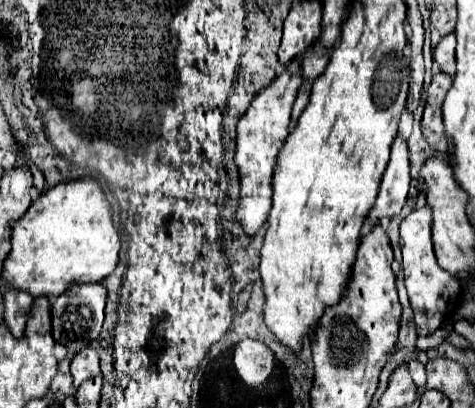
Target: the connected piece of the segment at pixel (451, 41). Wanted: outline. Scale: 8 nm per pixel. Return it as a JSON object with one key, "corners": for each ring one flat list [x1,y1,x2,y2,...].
{"corners":[[445,35,437,47,433,49,433,61,437,63,439,71,453,77,455,75,455,35]]}

